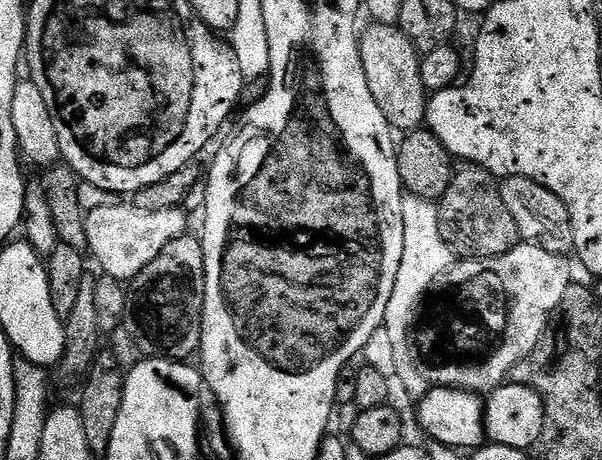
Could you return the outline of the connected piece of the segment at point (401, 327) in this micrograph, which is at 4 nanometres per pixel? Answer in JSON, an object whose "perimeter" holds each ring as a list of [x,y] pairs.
{"perimeter":[[[404,194],[401,217],[405,221],[405,249],[401,253],[401,265],[397,269],[397,281],[393,281],[393,294],[385,309],[382,330],[391,338],[391,355],[399,362],[399,379],[415,394],[422,396],[425,384],[415,364],[409,358],[409,336],[421,308],[428,298],[431,286],[453,264],[453,252],[450,245],[441,237],[439,228],[439,209],[430,199]]]}

